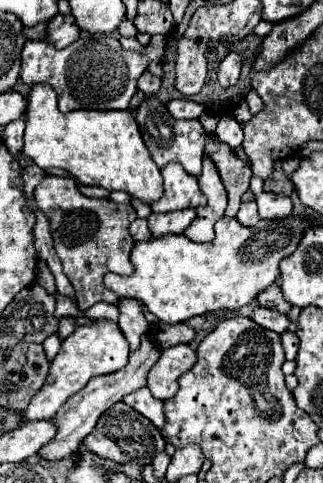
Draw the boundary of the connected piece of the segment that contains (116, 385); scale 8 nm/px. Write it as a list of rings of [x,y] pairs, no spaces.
[[[145,333],[145,335],[141,337],[141,347],[129,355],[129,363],[127,363],[123,369],[119,369],[119,371],[115,371],[115,373],[109,373],[109,375],[93,377],[93,379],[87,383],[87,387],[83,387],[77,395],[69,397],[67,403],[61,407],[61,411],[57,411],[57,413],[49,419],[49,421],[57,427],[57,433],[55,433],[55,437],[53,437],[45,447],[41,447],[39,457],[43,457],[45,461],[61,461],[61,459],[73,455],[73,453],[79,449],[81,441],[93,431],[97,419],[99,419],[113,403],[121,401],[125,395],[133,393],[133,391],[145,387],[145,383],[147,383],[147,373],[149,373],[149,369],[157,363],[159,355],[161,355],[159,347],[157,347],[157,345],[151,341],[151,337]]]

